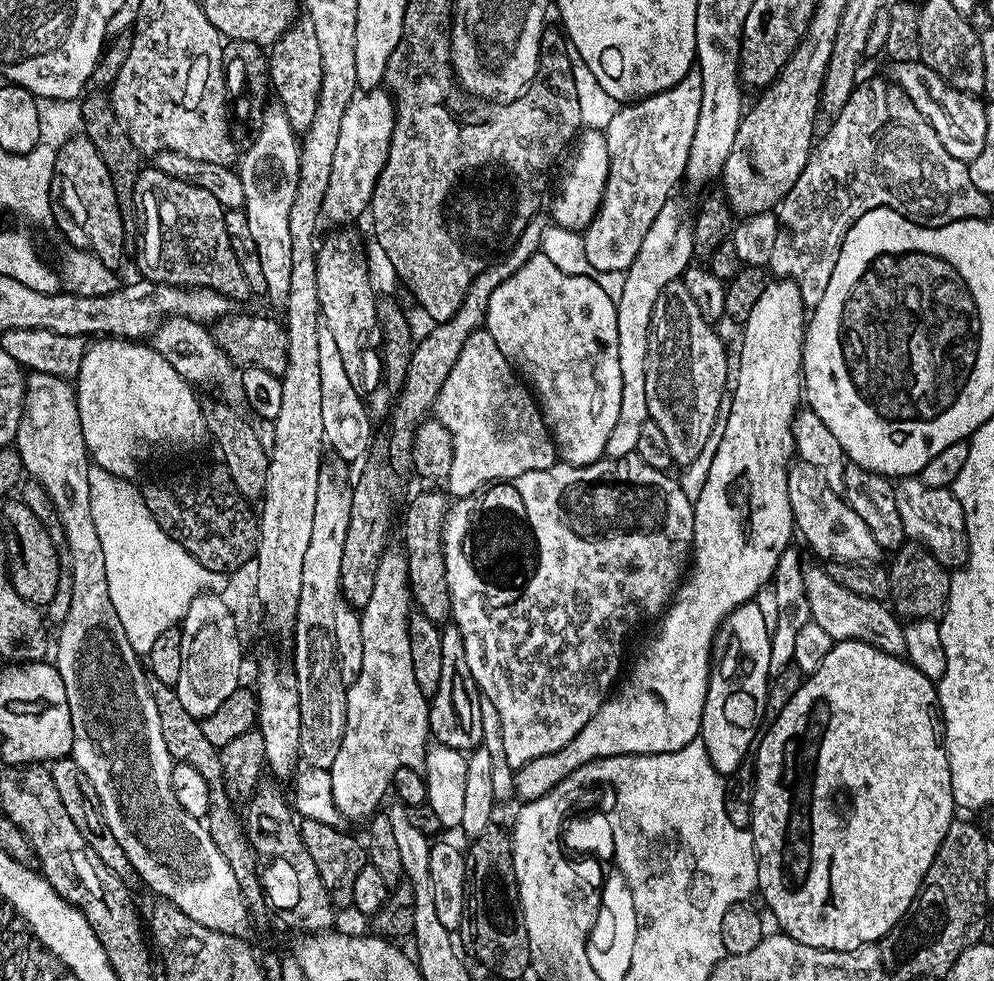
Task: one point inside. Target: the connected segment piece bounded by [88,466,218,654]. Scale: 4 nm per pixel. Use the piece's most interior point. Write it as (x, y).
(152, 579)

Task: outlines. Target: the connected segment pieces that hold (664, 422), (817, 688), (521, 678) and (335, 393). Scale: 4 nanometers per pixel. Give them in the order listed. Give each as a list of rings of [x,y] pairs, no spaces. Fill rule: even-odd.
[[[683,279],[671,280],[658,294],[658,302],[654,302],[652,333],[648,339],[646,406],[649,420],[662,429],[670,446],[672,463],[676,466],[696,463],[705,449],[730,384],[728,352],[712,328],[715,327],[702,318],[702,310],[698,310],[694,298],[690,298],[690,290],[686,290]]]
[[[837,640],[830,654],[822,658],[822,666],[814,670],[801,683],[800,688],[779,709],[776,721],[767,725],[754,748],[756,780],[752,790],[752,840],[756,844],[758,892],[768,903],[772,916],[781,924],[783,935],[794,938],[806,946],[822,950],[849,952],[858,946],[876,944],[883,940],[908,912],[919,892],[924,876],[936,857],[938,846],[946,830],[954,823],[954,805],[950,786],[948,751],[944,745],[944,717],[940,714],[937,685],[922,674],[907,659],[886,654],[881,648],[857,640]]]
[[[635,454],[601,458],[592,464],[558,462],[546,470],[518,474],[518,478],[513,480],[498,480],[478,492],[459,497],[449,507],[448,517],[444,520],[444,557],[452,603],[450,620],[462,634],[462,642],[466,642],[466,662],[470,662],[474,682],[482,695],[494,702],[494,710],[498,710],[502,726],[502,750],[506,750],[506,762],[510,762],[513,770],[526,766],[532,759],[562,750],[566,742],[576,737],[578,730],[590,722],[592,715],[604,705],[613,691],[612,683],[624,660],[628,631],[643,620],[655,621],[667,609],[670,598],[677,595],[694,551],[694,500],[683,490],[679,479],[671,480],[670,477],[668,472],[646,466],[646,462]]]
[[[328,327],[319,328],[318,351],[322,393],[322,424],[325,441],[338,452],[344,460],[362,457],[372,442],[372,420],[367,412],[363,397],[359,396],[354,380],[349,376],[342,363],[337,343]]]

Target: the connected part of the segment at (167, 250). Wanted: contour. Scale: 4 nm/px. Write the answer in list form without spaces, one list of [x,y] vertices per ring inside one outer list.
[[[148,166],[138,178],[136,195],[139,211],[144,211],[143,279],[185,288],[212,288],[232,302],[249,298],[246,274],[242,274],[226,234],[226,209],[210,190]]]

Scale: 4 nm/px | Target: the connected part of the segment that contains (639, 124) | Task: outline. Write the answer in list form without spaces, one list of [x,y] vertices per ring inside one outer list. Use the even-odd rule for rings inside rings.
[[[689,70],[680,81],[655,96],[625,103],[614,114],[606,129],[608,142],[608,181],[604,187],[604,197],[600,209],[592,223],[583,229],[584,249],[592,268],[600,274],[610,272],[625,273],[634,262],[642,240],[650,230],[650,222],[658,218],[658,210],[673,195],[679,180],[685,179],[684,171],[690,154],[690,142],[694,142],[694,130],[698,127],[698,110],[702,110],[702,74],[699,70]]]

